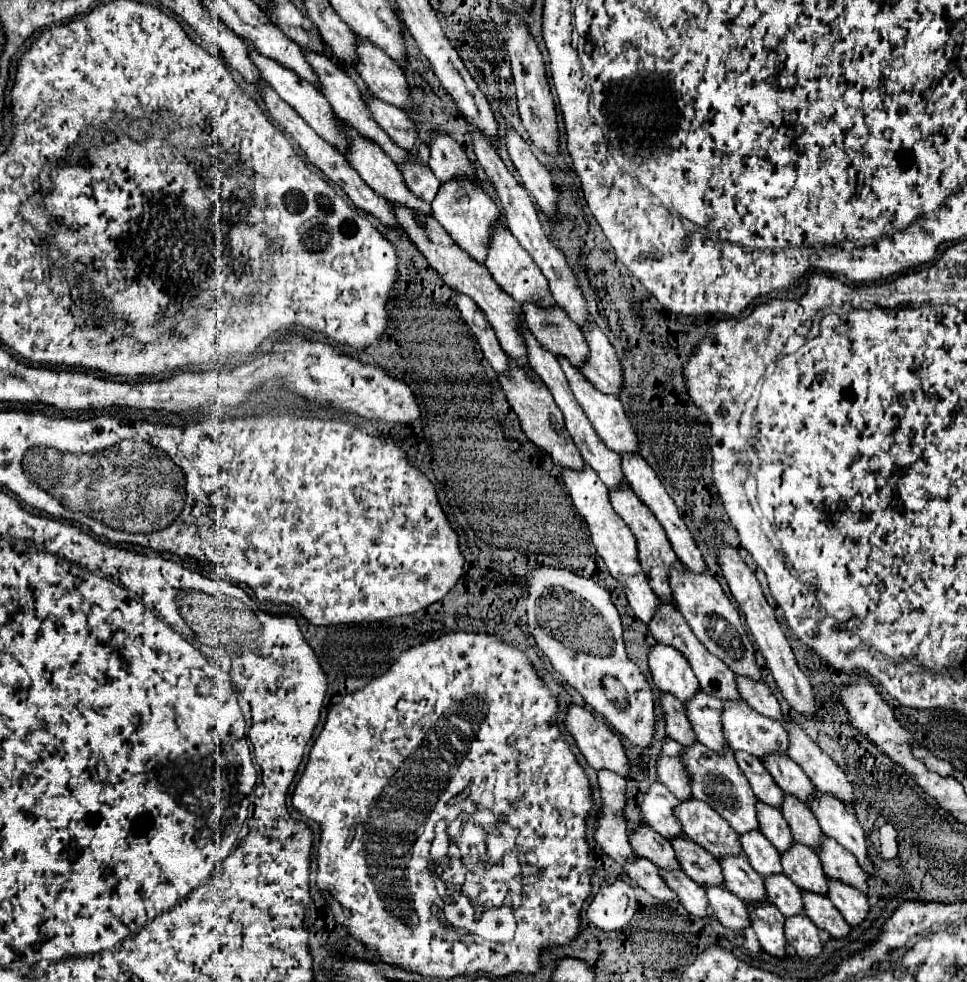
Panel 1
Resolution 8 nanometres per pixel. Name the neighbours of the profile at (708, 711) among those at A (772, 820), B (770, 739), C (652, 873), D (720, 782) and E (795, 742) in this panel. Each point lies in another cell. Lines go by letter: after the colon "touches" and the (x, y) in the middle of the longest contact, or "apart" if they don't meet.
A: apart
B: touches (722, 727)
C: apart
D: touches (710, 749)
E: apart

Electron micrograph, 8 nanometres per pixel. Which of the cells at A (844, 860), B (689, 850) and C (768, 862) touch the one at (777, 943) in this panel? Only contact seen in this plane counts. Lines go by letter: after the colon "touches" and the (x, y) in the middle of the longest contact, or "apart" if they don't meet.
A: apart
B: apart
C: apart

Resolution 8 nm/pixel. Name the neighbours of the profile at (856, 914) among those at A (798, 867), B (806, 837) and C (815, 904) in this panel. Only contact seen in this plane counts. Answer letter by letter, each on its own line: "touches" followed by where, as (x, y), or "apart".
A: touches (827, 887)
B: apart
C: touches (839, 912)

